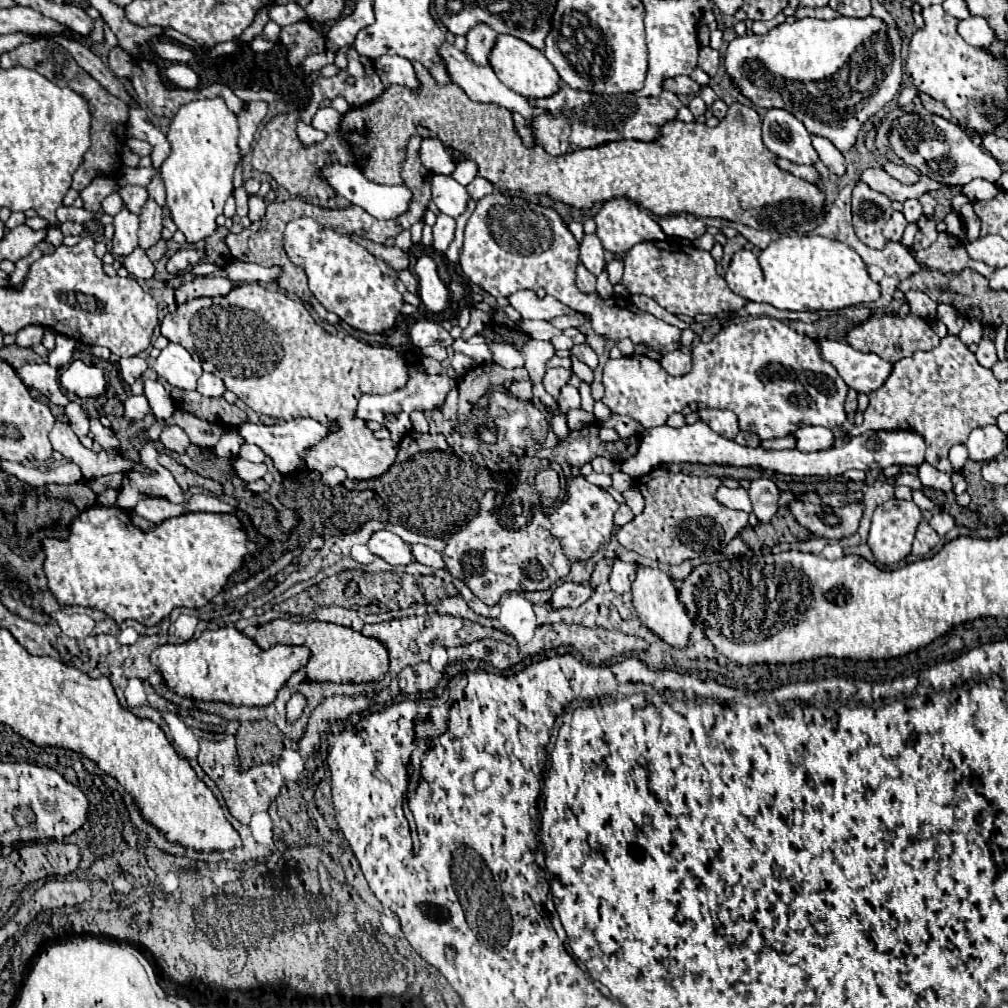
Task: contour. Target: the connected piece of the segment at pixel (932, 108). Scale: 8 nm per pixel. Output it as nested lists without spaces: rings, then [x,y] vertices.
[[[919,94],[919,96],[921,96],[921,102],[923,102],[925,110],[929,110],[931,114],[943,116],[945,120],[951,120],[951,112],[945,108],[945,104],[941,104],[941,102],[933,100],[933,98],[931,98],[931,96],[927,96],[927,94]]]

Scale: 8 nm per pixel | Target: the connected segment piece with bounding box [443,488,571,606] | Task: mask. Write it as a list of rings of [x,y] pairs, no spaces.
[[[495,488],[487,490],[481,500],[481,508],[479,508],[477,516],[473,516],[473,520],[469,520],[469,524],[465,528],[461,528],[461,532],[455,532],[443,550],[443,560],[447,564],[449,574],[459,578],[461,582],[465,582],[469,586],[469,590],[487,606],[495,606],[499,602],[499,598],[511,590],[517,590],[517,592],[549,590],[557,580],[561,580],[569,574],[569,566],[571,566],[569,558],[561,552],[561,542],[551,534],[549,516],[543,510],[535,510],[529,526],[525,526],[523,530],[507,530],[505,526],[501,526],[495,516],[497,506],[493,506],[495,502],[501,502],[499,494],[501,492]]]

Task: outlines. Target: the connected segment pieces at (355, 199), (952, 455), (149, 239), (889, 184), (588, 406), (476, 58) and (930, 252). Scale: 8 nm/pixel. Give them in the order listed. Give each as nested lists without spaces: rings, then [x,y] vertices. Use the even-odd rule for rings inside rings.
[[[329,162],[325,166],[321,166],[317,170],[319,178],[323,178],[339,196],[347,198],[351,204],[355,206],[361,206],[365,212],[369,212],[371,216],[375,218],[397,218],[399,214],[403,214],[409,206],[409,200],[411,200],[411,192],[409,188],[405,186],[381,186],[381,184],[373,184],[371,180],[367,180],[361,172],[359,166],[355,164],[339,164],[339,162]]]
[[[955,444],[955,446],[949,450],[949,460],[951,460],[951,464],[953,464],[955,470],[963,468],[963,464],[965,464],[967,458],[969,458],[969,454],[967,454],[965,444]]]
[[[149,198],[141,210],[141,226],[139,226],[139,246],[143,250],[151,248],[155,242],[161,240],[161,228],[163,228],[163,214],[161,206]]]
[[[867,168],[861,174],[861,180],[867,182],[873,190],[887,194],[891,200],[897,202],[905,202],[909,198],[921,198],[927,192],[933,190],[941,190],[945,184],[929,180],[929,176],[921,176],[921,180],[917,184],[901,184],[899,180],[891,178],[883,168]]]
[[[581,384],[581,388],[579,388],[579,392],[581,392],[581,408],[585,410],[585,412],[593,412],[593,404],[595,404],[595,400],[593,400],[593,396],[591,396],[591,390],[589,390],[589,384]]]
[[[477,24],[467,34],[467,56],[479,66],[487,66],[489,64],[487,58],[495,44],[495,38],[497,32],[493,32],[493,28],[489,28],[487,24]]]
[[[947,232],[939,234],[939,238],[929,248],[919,250],[915,256],[925,266],[937,268],[943,272],[953,272],[953,270],[963,270],[963,268],[971,268],[983,276],[989,276],[995,272],[995,268],[989,268],[987,264],[981,264],[979,260],[969,258],[963,242]]]

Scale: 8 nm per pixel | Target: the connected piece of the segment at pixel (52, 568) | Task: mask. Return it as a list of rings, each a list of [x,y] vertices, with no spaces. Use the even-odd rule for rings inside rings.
[[[89,506],[73,520],[67,538],[45,538],[43,552],[47,586],[61,606],[89,606],[105,612],[115,622],[131,618],[143,626],[155,626],[169,616],[173,608],[185,606],[199,610],[219,594],[249,554],[249,542],[243,524],[233,514],[191,512],[169,518],[151,532],[141,532],[141,528],[131,524],[127,510],[117,506]]]

